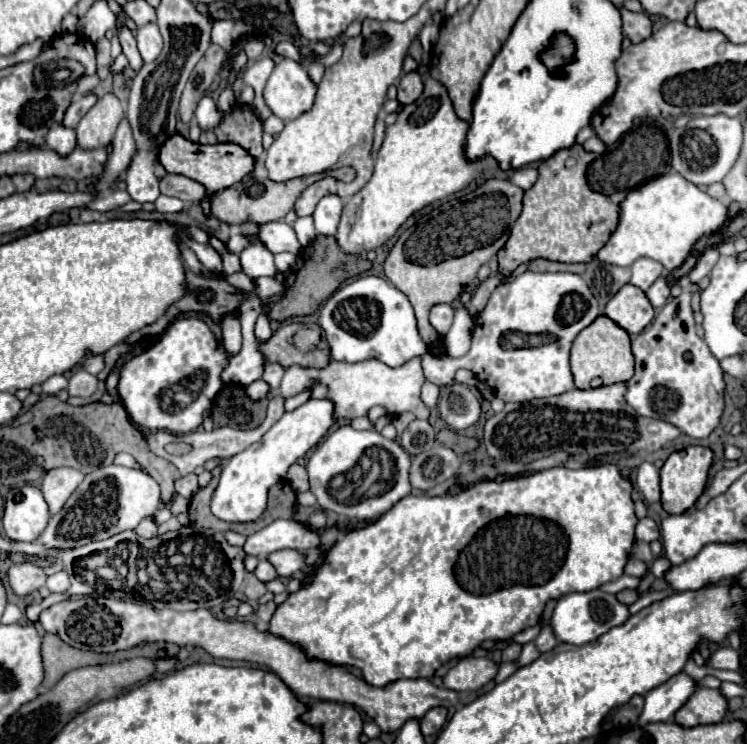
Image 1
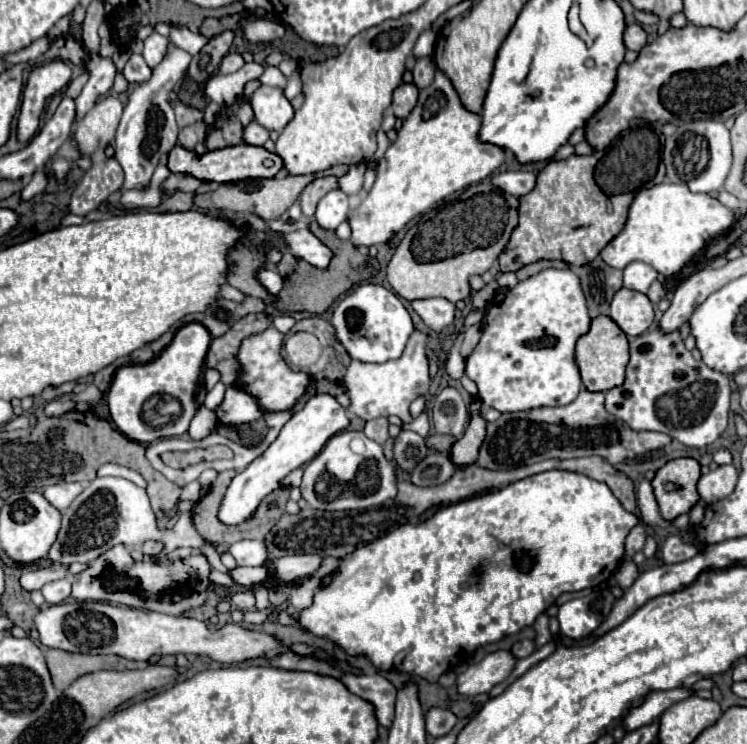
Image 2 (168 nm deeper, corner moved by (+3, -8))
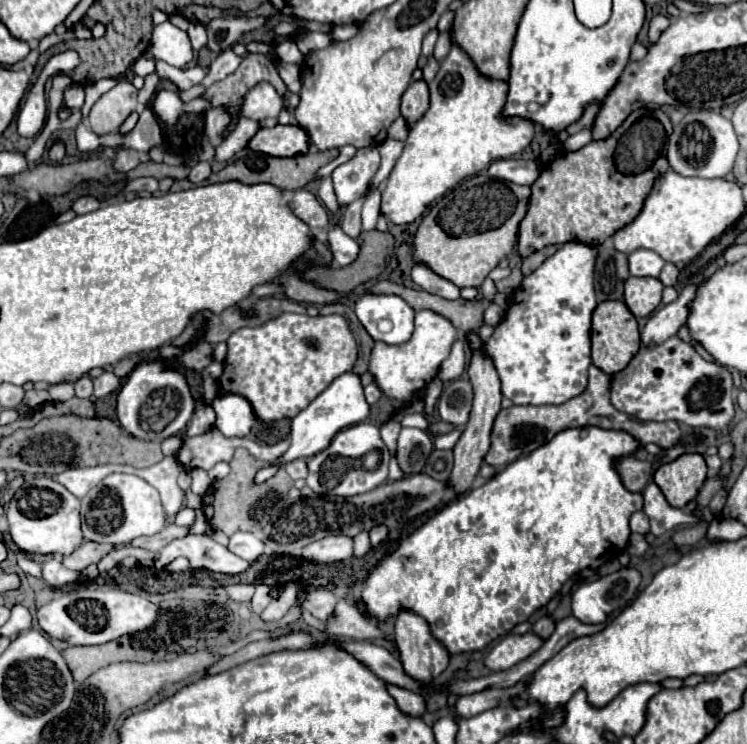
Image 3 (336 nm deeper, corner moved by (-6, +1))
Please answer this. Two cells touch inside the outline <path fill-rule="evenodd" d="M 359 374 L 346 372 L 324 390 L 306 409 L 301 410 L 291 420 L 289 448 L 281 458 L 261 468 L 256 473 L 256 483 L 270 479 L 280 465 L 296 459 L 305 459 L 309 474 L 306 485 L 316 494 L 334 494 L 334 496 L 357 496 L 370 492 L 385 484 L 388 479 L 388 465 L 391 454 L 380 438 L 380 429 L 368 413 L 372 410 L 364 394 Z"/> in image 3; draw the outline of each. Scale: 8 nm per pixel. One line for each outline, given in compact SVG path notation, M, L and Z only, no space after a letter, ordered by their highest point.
M346 372L342 374L324 390L320 395L310 404L306 409L301 410L296 417L291 420L291 434L289 448L281 458L275 460L269 464L268 467L261 468L256 473L256 483L262 483L265 480L270 479L277 472L280 465L285 465L287 462L294 461L296 459L305 459L322 452L327 446L329 446L332 439L340 430L344 428L355 426L367 421L372 410L366 396L364 394L364 388L362 380L359 374L354 372Z
M370 419L340 430L327 448L306 460L309 470L306 485L316 494L357 496L387 483L392 456L380 437L379 426Z

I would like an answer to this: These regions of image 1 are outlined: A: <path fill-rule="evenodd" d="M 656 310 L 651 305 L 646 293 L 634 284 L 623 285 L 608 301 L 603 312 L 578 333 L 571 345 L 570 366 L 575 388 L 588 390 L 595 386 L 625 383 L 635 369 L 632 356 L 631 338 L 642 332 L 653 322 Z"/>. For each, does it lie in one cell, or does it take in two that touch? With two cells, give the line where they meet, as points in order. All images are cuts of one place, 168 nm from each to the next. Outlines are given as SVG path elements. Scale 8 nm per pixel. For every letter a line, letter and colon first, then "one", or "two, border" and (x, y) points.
A: two, border (603, 311), (617, 324), (631, 337)

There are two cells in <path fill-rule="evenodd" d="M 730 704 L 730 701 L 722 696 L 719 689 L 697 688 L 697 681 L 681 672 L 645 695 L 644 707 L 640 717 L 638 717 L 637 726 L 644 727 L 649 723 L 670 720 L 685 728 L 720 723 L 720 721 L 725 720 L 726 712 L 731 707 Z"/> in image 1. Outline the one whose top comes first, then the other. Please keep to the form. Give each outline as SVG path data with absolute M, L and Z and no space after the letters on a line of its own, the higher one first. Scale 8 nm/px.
M681 672L652 689L644 697L644 707L638 717L637 726L644 727L649 723L667 722L672 720L676 711L688 701L697 689L697 681Z
M699 687L676 711L672 720L685 728L720 723L725 720L726 712L731 707L730 704L719 689Z

